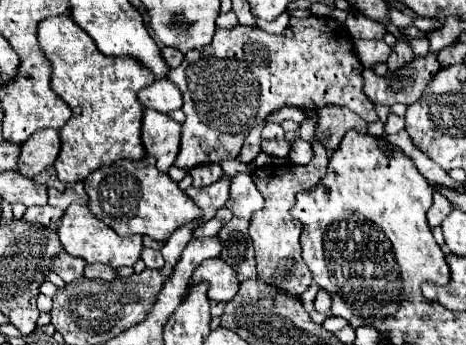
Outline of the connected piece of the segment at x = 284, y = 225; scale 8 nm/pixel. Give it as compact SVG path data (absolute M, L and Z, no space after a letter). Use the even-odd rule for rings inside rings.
M315 143L313 159L307 165L285 163L285 165L271 165L271 167L253 171L253 181L259 193L265 197L265 207L251 217L251 225L249 225L249 237L253 241L255 259L257 259L257 273L261 281L271 283L277 289L283 289L285 293L291 293L291 295L301 295L313 281L309 267L301 259L301 243L299 243L301 225L289 215L291 195L297 195L297 191L315 187L325 177L327 163L329 163L329 157L325 153L325 147Z

